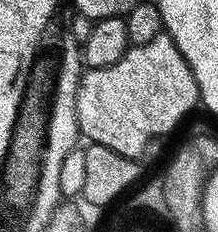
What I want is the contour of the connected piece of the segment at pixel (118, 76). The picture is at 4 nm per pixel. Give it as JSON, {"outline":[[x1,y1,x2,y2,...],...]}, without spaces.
{"outline":[[162,32,158,36,154,36,154,40,150,40,150,44,142,44,141,46,129,45,128,51,122,56,122,60,118,60,118,64,114,64,110,68,98,68,97,70,85,69,80,75,80,87,76,93,76,123,80,126,80,134,88,137,89,143,105,146,114,152,118,152,124,158,133,160,139,159,140,153,148,146,151,138,160,138,163,134,168,134,195,106,198,106,200,89,196,87,196,81,192,75,190,64,182,56,182,52,174,44,174,40,167,32]]}

